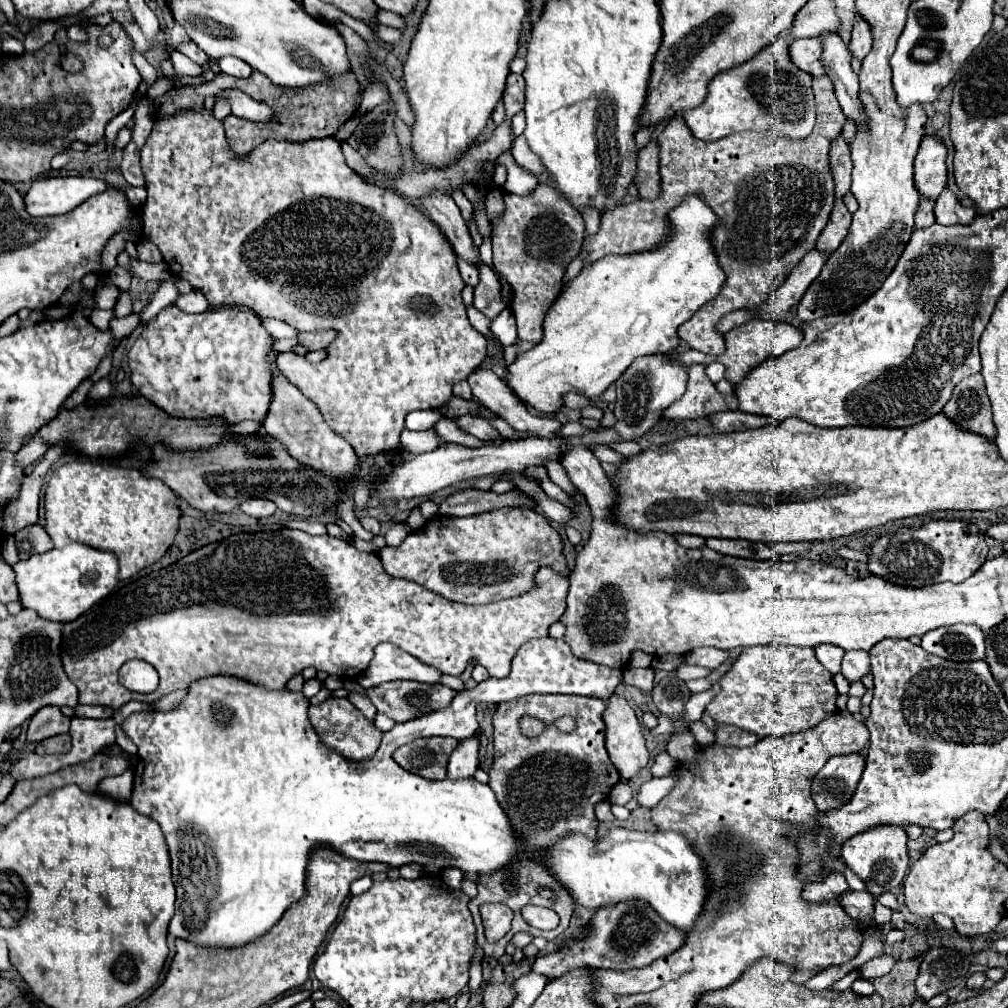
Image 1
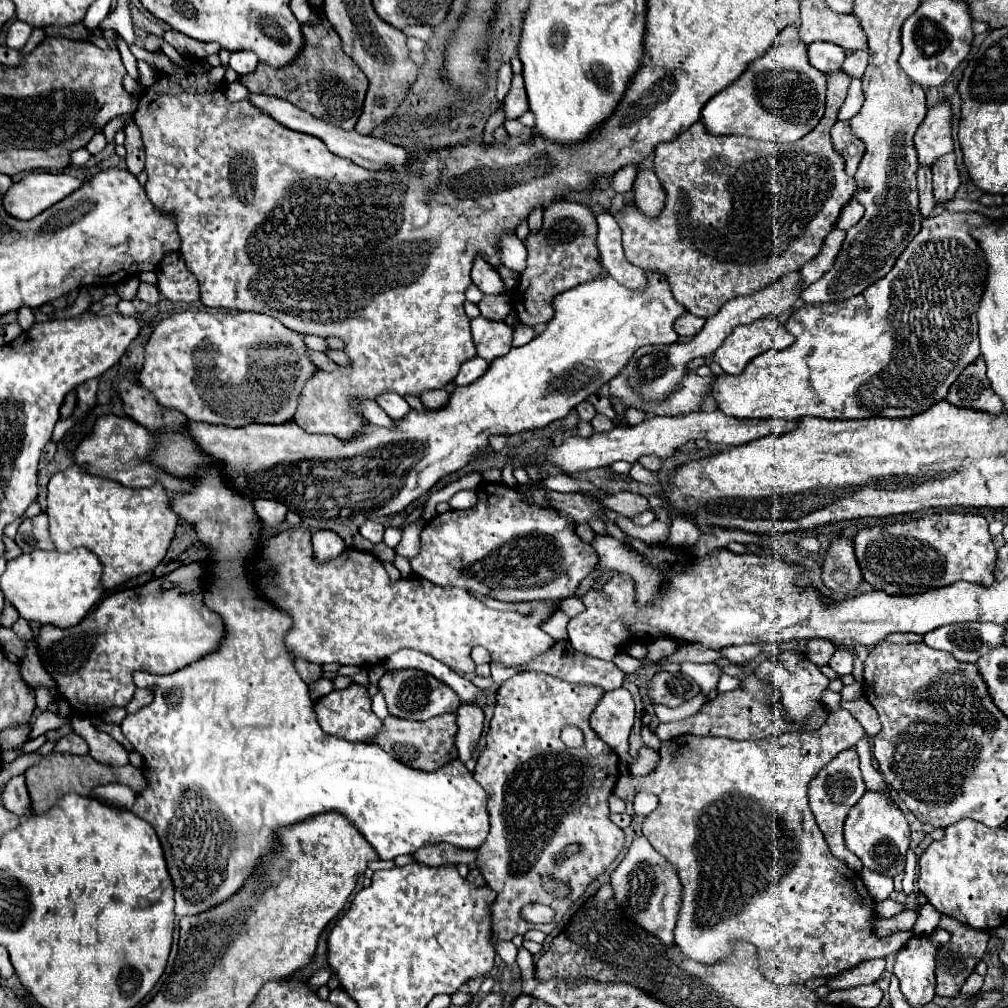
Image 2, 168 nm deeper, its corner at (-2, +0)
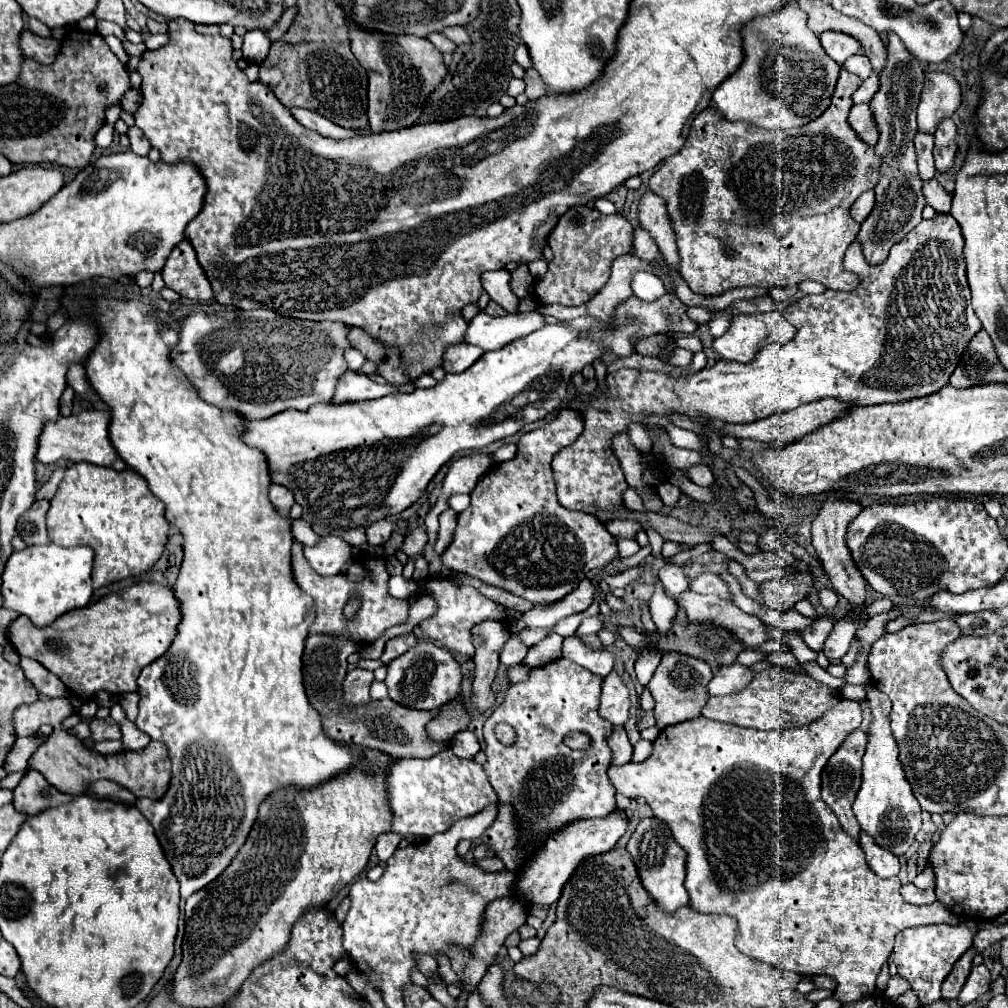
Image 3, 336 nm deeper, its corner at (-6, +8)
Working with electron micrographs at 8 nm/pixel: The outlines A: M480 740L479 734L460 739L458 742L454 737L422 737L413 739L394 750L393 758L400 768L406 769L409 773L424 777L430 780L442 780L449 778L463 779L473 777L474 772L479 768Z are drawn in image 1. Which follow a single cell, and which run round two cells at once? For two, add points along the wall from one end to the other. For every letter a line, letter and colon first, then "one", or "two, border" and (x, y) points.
A: two, border (458, 742), (449, 754), (446, 766), (447, 775)

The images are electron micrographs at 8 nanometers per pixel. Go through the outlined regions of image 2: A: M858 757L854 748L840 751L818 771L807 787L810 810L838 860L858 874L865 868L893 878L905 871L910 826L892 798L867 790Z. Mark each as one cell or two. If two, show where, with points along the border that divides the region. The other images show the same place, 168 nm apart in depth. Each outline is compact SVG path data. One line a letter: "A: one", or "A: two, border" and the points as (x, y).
A: two, border (866, 789), (847, 813), (842, 832), (845, 846), (859, 860), (863, 867)

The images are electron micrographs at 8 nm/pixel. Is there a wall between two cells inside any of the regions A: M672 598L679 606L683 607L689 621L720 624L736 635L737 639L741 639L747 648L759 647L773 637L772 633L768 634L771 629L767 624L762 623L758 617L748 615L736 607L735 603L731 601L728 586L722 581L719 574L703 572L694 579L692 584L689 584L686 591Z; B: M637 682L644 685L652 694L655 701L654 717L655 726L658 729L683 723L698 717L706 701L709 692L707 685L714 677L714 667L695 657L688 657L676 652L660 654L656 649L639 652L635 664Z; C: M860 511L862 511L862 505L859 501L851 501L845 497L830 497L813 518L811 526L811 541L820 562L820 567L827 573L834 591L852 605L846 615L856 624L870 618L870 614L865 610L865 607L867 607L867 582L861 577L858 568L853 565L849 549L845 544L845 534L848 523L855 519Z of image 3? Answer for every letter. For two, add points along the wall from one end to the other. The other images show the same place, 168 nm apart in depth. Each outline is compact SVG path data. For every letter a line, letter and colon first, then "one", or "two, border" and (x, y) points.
A: two, border (689, 588), (700, 593), (716, 594), (730, 601)
B: two, border (663, 654), (655, 670), (645, 686)
C: one

